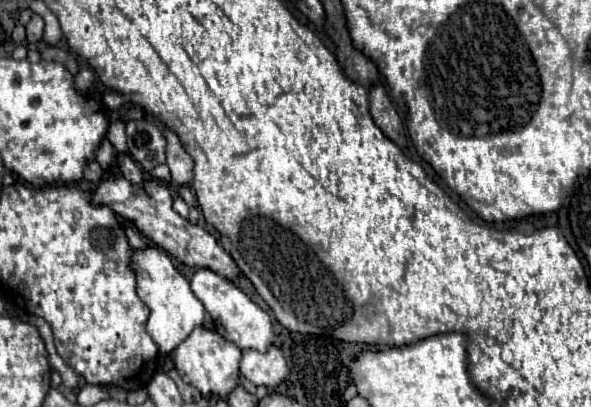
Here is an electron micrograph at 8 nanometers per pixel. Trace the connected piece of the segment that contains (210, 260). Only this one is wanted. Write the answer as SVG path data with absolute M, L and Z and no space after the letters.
M123 177L107 179L93 193L93 205L95 207L107 205L117 215L133 221L135 227L145 237L149 237L155 245L159 245L161 249L165 249L169 255L173 255L177 261L181 261L185 265L207 267L207 269L219 273L219 275L223 275L229 281L235 281L241 275L241 269L237 267L237 263L231 259L229 253L225 253L225 249L217 243L217 239L213 235L209 235L205 229L201 229L197 225L191 225L187 219L183 219L181 215L177 215L173 211L173 207L171 207L173 197L171 197L165 183L145 181L143 187L135 187Z

